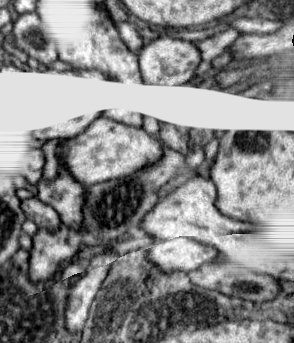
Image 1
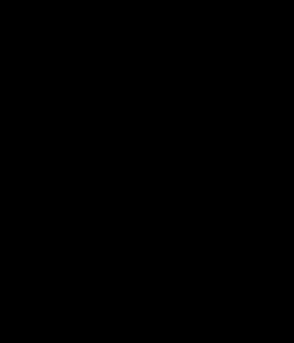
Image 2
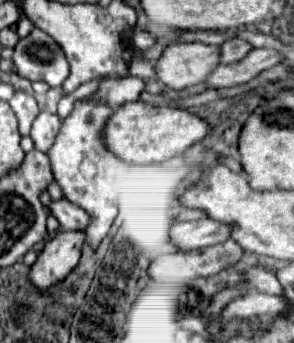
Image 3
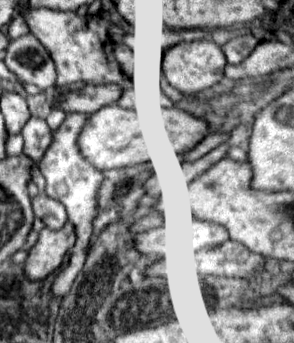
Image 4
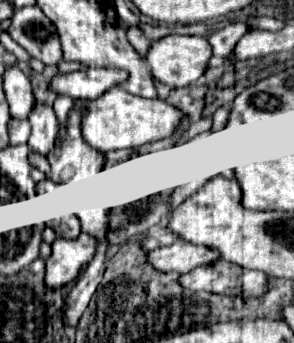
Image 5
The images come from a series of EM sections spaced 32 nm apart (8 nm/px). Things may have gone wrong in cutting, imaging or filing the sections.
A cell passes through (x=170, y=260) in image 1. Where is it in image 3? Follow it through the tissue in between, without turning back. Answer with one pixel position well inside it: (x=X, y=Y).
(x=196, y=235)

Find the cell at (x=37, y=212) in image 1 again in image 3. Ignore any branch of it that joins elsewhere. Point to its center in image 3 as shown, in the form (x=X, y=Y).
(x=71, y=218)

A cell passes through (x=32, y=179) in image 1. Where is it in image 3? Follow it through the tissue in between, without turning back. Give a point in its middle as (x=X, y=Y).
(x=44, y=132)

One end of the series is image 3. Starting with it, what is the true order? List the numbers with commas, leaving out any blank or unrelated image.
3, 4, 5, 1

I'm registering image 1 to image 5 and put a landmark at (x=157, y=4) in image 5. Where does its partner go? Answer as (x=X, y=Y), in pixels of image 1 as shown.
(x=148, y=6)

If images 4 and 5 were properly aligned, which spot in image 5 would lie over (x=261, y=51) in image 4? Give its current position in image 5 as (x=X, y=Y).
(x=248, y=40)

